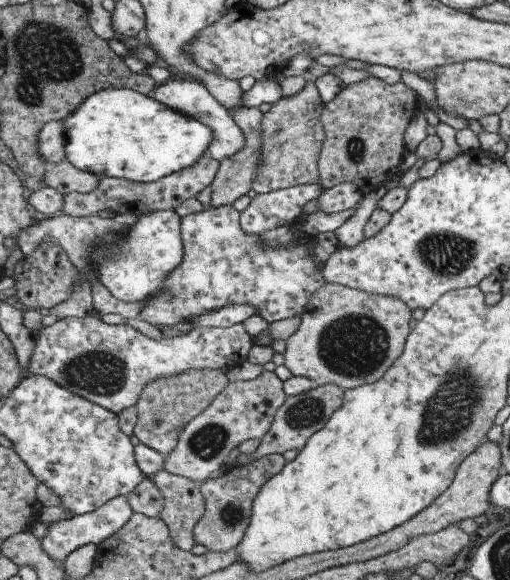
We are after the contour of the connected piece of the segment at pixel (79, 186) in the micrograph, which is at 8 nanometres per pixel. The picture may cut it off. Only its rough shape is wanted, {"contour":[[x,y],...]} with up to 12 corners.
{"contour":[[65,159],[46,165],[41,178],[61,196],[88,193],[97,175]]}

